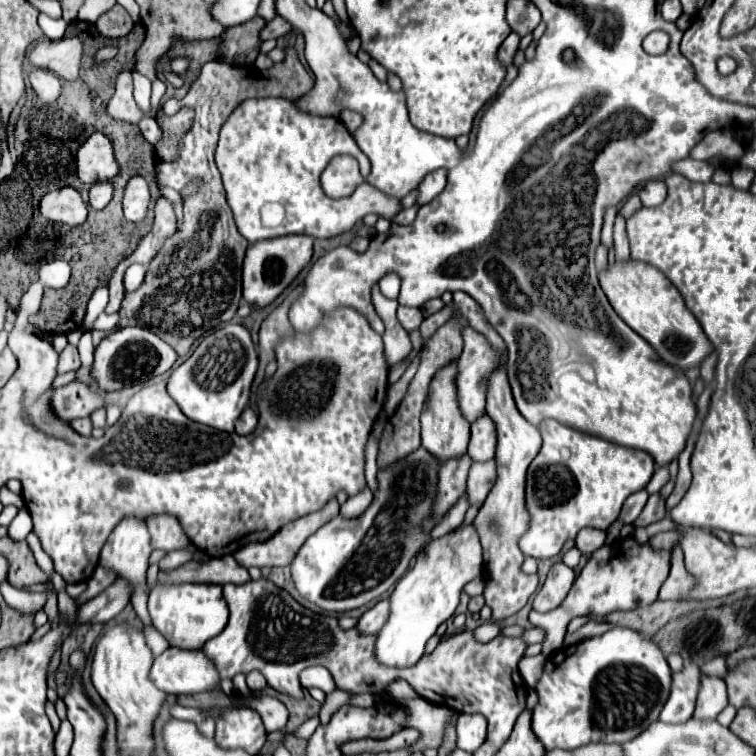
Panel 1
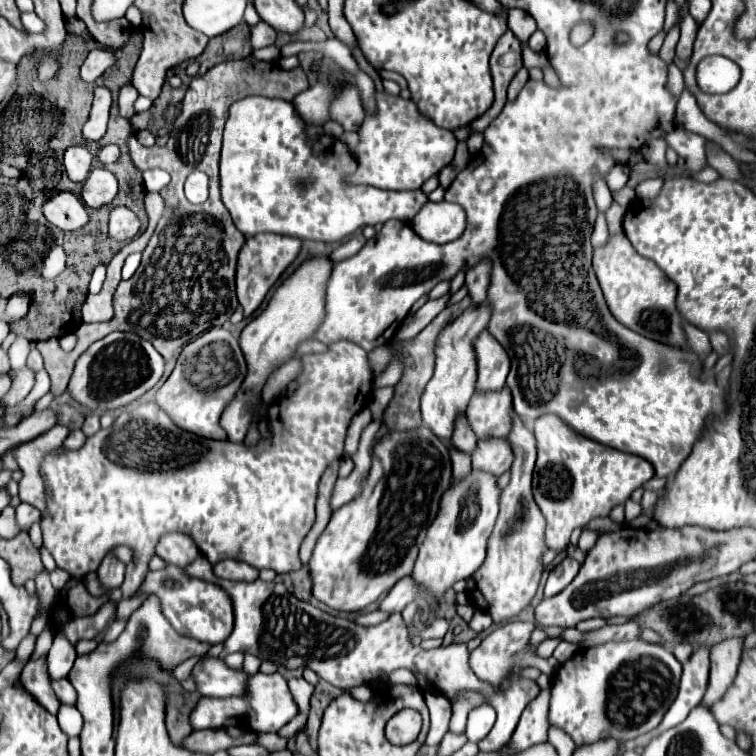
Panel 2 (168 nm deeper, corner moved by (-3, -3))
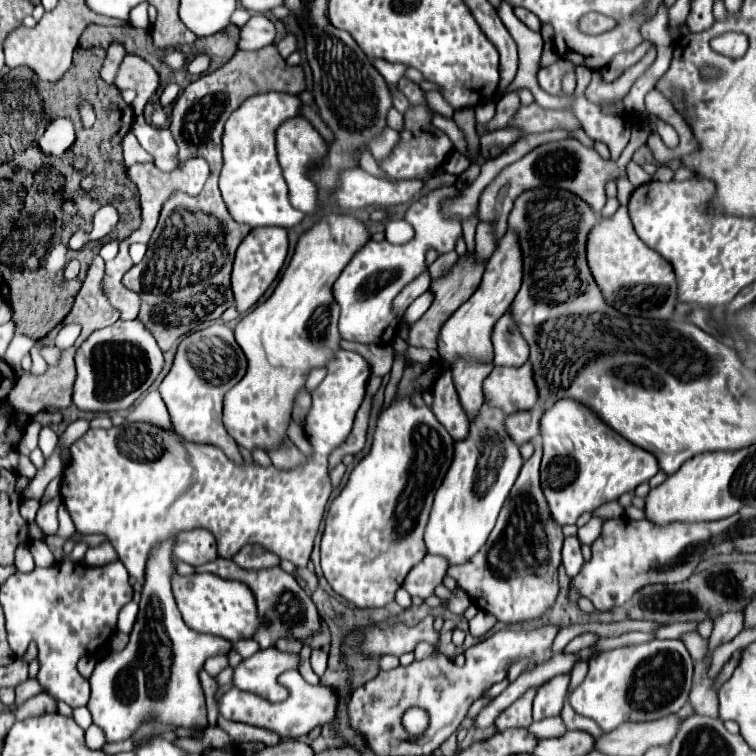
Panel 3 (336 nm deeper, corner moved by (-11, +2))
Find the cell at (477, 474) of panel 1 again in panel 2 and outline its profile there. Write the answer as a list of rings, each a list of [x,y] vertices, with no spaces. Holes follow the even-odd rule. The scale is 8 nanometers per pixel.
[[[492,438],[490,442],[480,440],[472,454],[472,468],[500,476],[510,470],[512,458],[512,450],[504,438]]]

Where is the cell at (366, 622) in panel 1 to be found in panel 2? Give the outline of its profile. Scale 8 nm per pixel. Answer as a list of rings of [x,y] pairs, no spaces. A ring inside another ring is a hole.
[[[406,576],[406,578],[402,578],[390,592],[388,592],[388,596],[382,600],[382,604],[380,604],[380,610],[382,612],[386,612],[386,614],[400,614],[404,608],[406,608],[406,604],[410,604],[412,600],[416,600],[416,584],[414,584],[414,580],[410,578],[410,576]]]

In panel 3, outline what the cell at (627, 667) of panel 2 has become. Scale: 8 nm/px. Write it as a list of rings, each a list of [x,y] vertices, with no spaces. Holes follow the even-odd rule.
[[[654,639],[642,645],[628,645],[604,651],[590,661],[586,679],[570,695],[570,705],[578,715],[594,719],[602,727],[602,731],[612,731],[624,721],[654,721],[678,713],[684,707],[692,687],[692,669],[694,661],[680,639]]]

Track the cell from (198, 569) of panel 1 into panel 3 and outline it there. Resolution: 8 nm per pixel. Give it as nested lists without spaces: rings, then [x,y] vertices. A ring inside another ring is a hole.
[[[246,545],[244,549],[240,549],[240,553],[236,553],[234,561],[244,569],[266,569],[280,565],[280,557],[268,553],[262,545]]]

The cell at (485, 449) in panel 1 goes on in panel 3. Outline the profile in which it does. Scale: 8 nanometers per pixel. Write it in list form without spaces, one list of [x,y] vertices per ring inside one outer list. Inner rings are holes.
[[[494,367],[484,379],[484,393],[490,405],[504,409],[504,413],[516,413],[532,409],[538,403],[536,381],[532,381],[532,367]]]

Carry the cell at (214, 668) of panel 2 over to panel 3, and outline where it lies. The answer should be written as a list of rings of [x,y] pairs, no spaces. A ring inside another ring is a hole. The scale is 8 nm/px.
[[[268,647],[254,653],[250,659],[244,659],[234,669],[234,685],[238,689],[256,693],[268,701],[284,701],[288,697],[288,691],[282,691],[276,679],[280,673],[298,667],[298,653],[284,653],[276,647]]]

